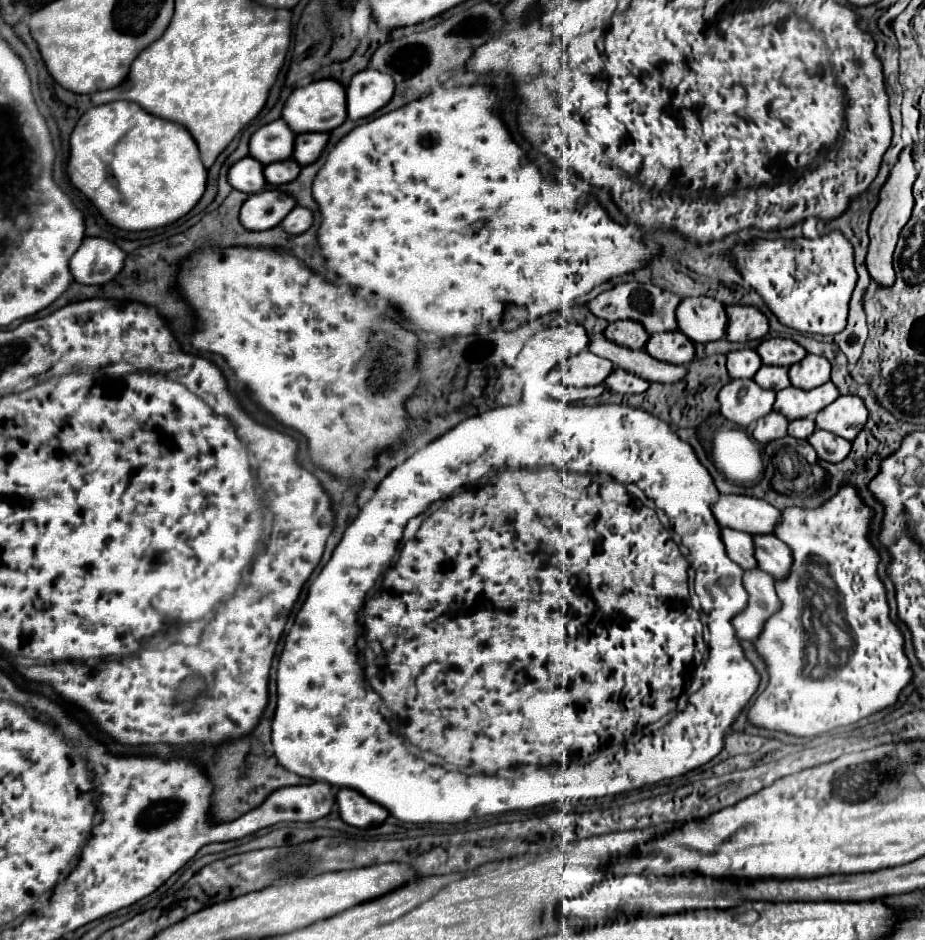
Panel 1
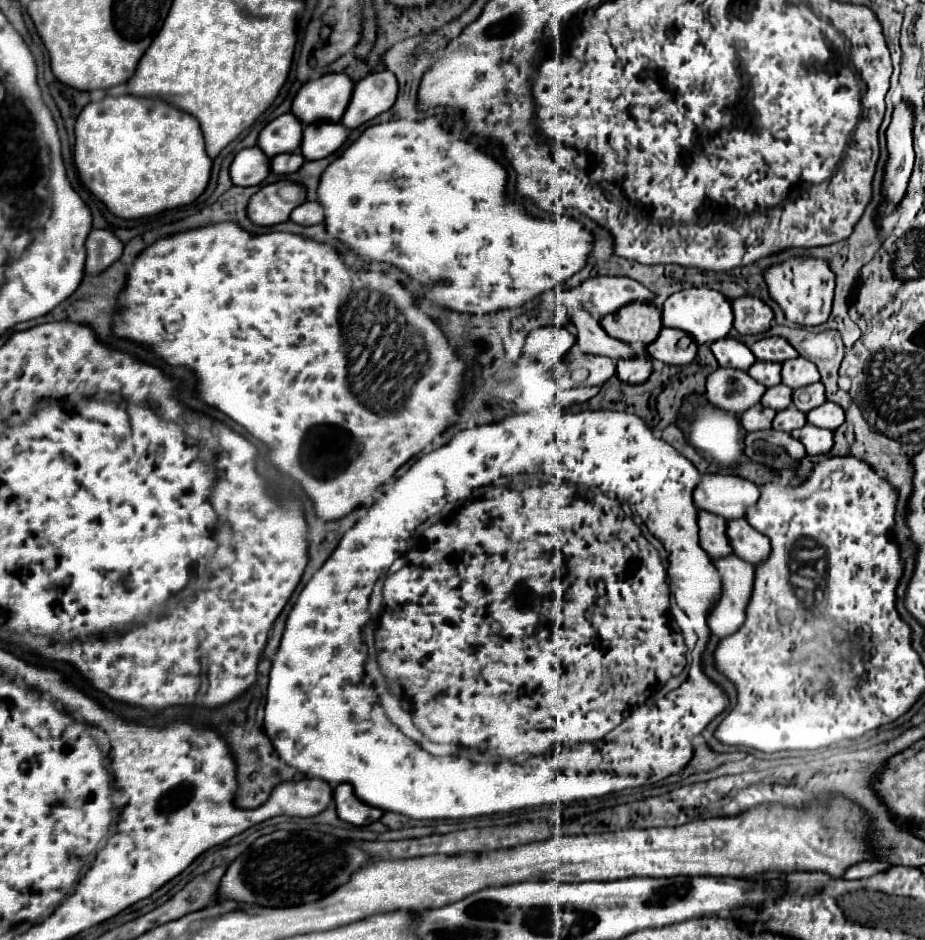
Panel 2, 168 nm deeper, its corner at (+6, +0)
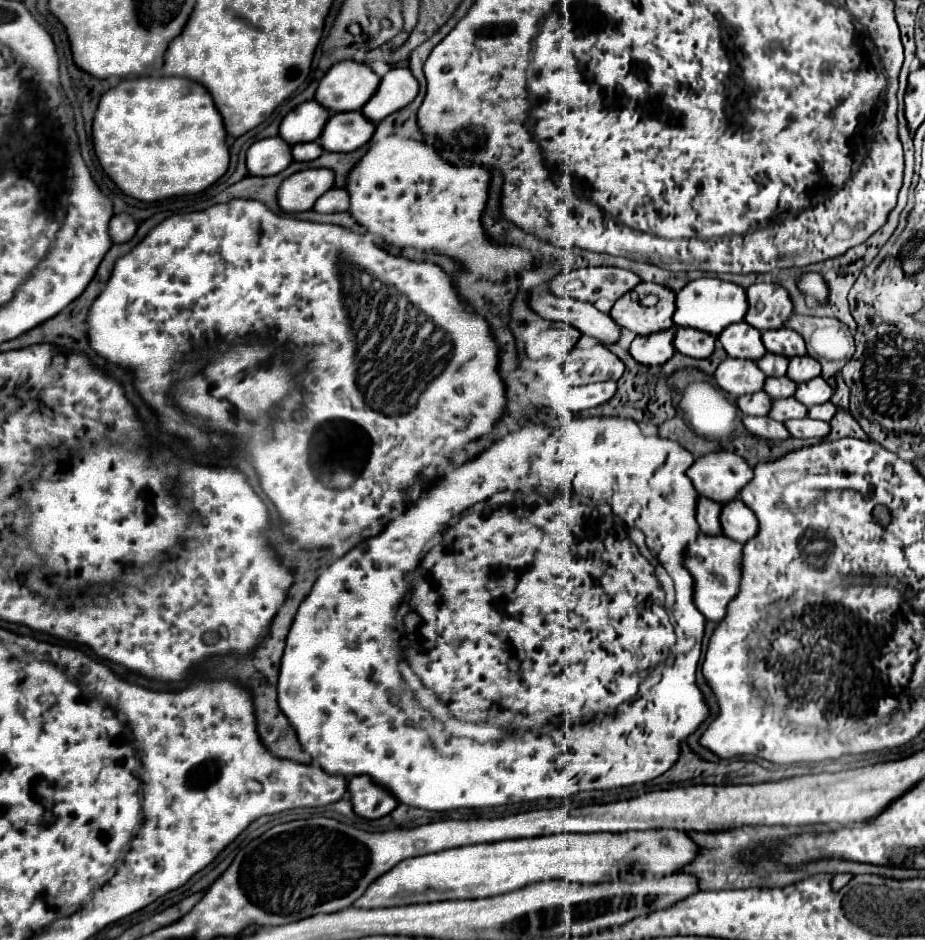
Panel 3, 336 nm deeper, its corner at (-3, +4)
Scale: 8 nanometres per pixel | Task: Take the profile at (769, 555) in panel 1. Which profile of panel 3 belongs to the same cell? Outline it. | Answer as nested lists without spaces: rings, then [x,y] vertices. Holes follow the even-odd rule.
[[[732,500],[732,504],[722,506],[720,522],[724,534],[740,544],[746,544],[758,534],[758,518],[740,500]]]

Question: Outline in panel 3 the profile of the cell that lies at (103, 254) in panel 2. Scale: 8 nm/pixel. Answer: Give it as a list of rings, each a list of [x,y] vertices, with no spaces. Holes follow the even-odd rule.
[[[118,214],[110,220],[108,234],[112,238],[112,244],[124,244],[128,242],[136,232],[136,222],[128,214]]]

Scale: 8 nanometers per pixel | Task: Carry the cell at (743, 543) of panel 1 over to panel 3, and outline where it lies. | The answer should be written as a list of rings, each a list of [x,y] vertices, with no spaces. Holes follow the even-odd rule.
[[[700,498],[696,504],[696,520],[700,526],[700,532],[706,536],[720,536],[722,534],[722,524],[720,524],[720,512],[722,506]]]

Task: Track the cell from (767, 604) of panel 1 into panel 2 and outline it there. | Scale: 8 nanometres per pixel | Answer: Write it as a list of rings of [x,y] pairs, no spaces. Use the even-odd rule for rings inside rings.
[[[727,554],[711,562],[721,576],[721,598],[709,610],[707,624],[715,636],[723,638],[737,632],[745,620],[745,606],[751,596],[755,568],[735,554]]]

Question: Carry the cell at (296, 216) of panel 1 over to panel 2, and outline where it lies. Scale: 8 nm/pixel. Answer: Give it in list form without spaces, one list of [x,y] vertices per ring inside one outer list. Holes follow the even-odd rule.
[[[305,202],[291,212],[291,220],[303,226],[321,224],[323,222],[323,206],[319,202]]]

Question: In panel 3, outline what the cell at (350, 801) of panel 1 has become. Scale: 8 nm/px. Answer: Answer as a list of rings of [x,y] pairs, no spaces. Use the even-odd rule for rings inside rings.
[[[354,776],[348,782],[350,802],[358,816],[374,820],[390,814],[398,802],[392,794],[388,794],[384,788],[376,786],[368,776]]]

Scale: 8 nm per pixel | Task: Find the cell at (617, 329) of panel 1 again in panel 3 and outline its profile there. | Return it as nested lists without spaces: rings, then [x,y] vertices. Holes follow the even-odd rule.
[[[640,282],[634,290],[630,290],[620,300],[616,300],[616,304],[610,310],[610,316],[618,326],[628,328],[630,332],[634,332],[638,336],[648,336],[654,332],[670,330],[670,328],[674,328],[674,324],[672,324],[672,316],[676,310],[674,296],[676,294],[672,290],[668,290],[660,284]],[[650,294],[654,294],[658,298],[656,306],[642,304],[642,300]]]

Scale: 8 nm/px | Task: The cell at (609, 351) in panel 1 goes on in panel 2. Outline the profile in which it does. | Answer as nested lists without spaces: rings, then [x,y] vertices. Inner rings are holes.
[[[567,310],[573,326],[577,328],[577,346],[581,352],[587,354],[601,354],[609,356],[613,360],[619,360],[623,356],[635,356],[635,348],[611,338],[601,324],[585,310]]]

